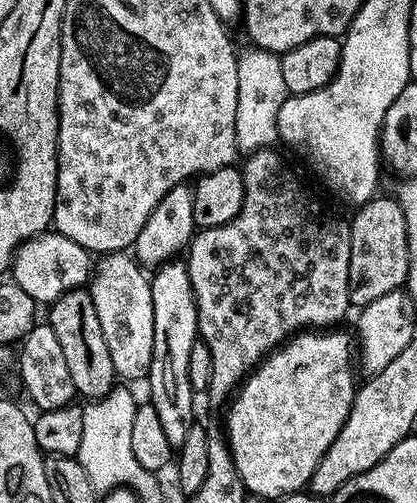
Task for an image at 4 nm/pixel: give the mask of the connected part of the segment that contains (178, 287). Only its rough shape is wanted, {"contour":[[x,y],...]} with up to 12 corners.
{"contour":[[188,265],[156,267],[147,402],[174,448],[193,418],[199,341]]}

